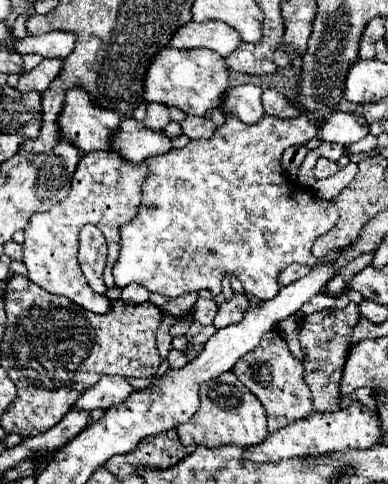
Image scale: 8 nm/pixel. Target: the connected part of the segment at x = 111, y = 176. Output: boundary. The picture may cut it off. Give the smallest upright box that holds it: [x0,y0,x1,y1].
[22,151,148,313]

